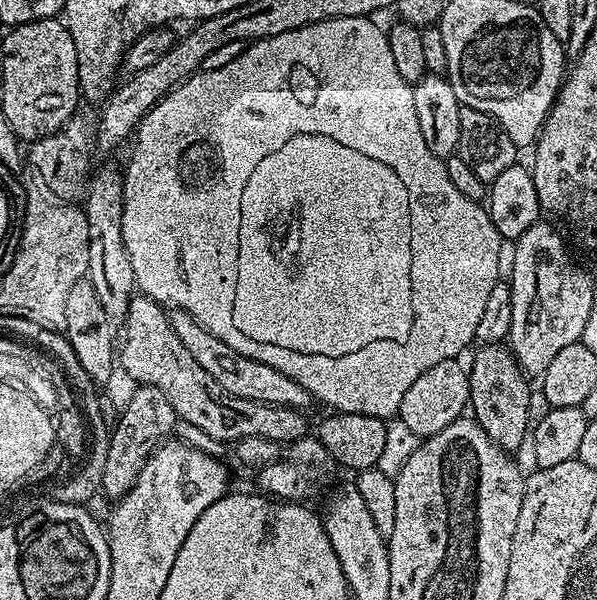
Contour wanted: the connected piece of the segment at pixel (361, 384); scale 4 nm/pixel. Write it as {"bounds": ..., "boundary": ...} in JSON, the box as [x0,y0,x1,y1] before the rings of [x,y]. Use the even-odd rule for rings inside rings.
{"bounds":[123,17,503,420],"boundary":[[[343,17],[342,19],[328,19],[312,23],[299,29],[291,29],[287,33],[279,33],[275,37],[256,40],[246,46],[245,52],[231,65],[223,65],[223,69],[214,71],[198,71],[189,76],[184,83],[173,88],[168,95],[164,95],[154,107],[146,113],[144,119],[135,128],[135,140],[137,144],[133,147],[133,156],[129,159],[129,164],[123,167],[123,243],[127,245],[127,253],[131,257],[131,269],[135,269],[136,290],[154,299],[156,303],[168,305],[173,309],[186,311],[199,325],[203,325],[219,341],[231,345],[235,353],[243,357],[251,357],[263,365],[271,365],[271,369],[279,369],[279,373],[287,373],[291,381],[299,381],[303,389],[314,400],[326,403],[329,409],[340,413],[359,413],[367,417],[376,419],[392,420],[400,412],[403,405],[403,397],[407,389],[422,373],[427,373],[431,365],[439,365],[439,361],[457,359],[460,351],[470,342],[477,338],[479,321],[483,317],[483,309],[487,305],[487,297],[491,297],[491,289],[499,281],[497,275],[501,271],[501,246],[503,240],[495,225],[489,219],[488,210],[480,202],[468,199],[463,193],[455,189],[454,182],[448,177],[446,164],[439,157],[427,149],[427,141],[423,141],[423,132],[419,129],[419,116],[415,113],[415,97],[413,88],[403,77],[399,77],[399,69],[395,69],[395,61],[391,58],[391,45],[389,36],[384,30],[373,24],[372,18],[366,17]]]}

